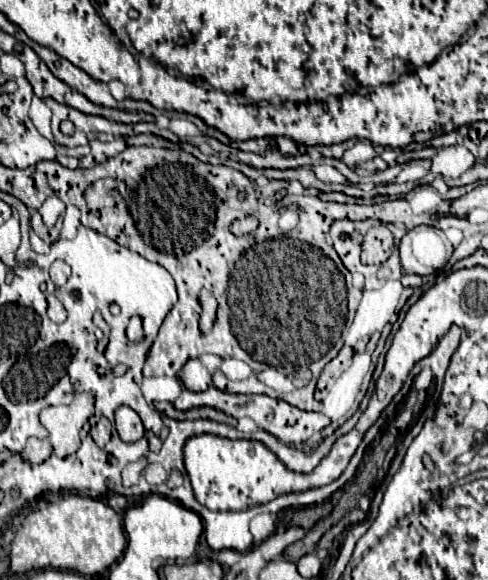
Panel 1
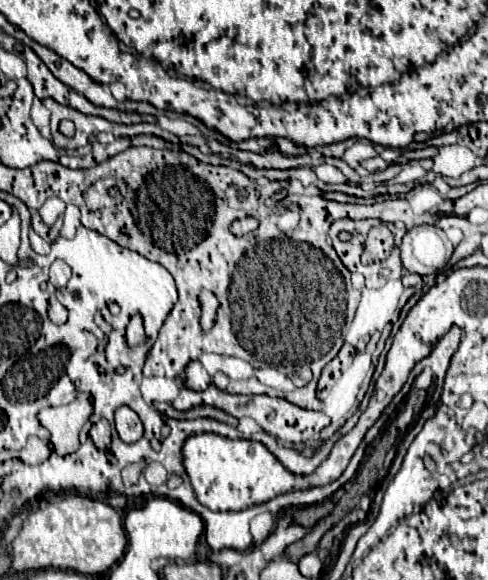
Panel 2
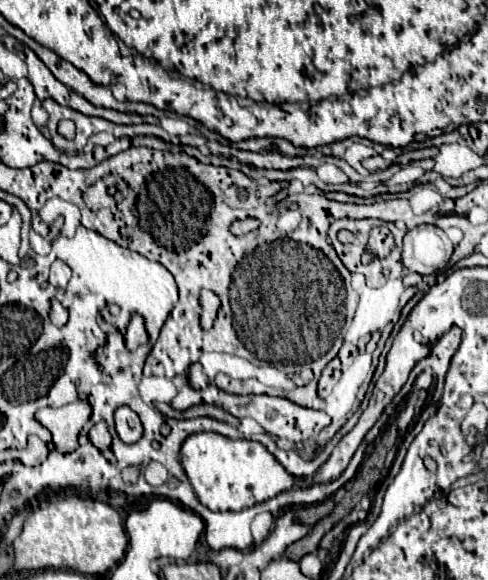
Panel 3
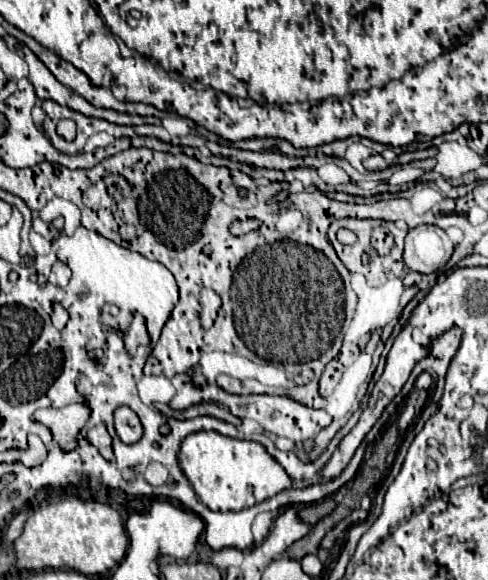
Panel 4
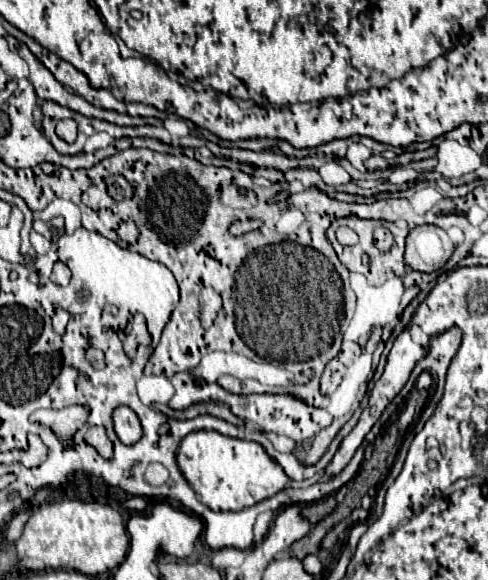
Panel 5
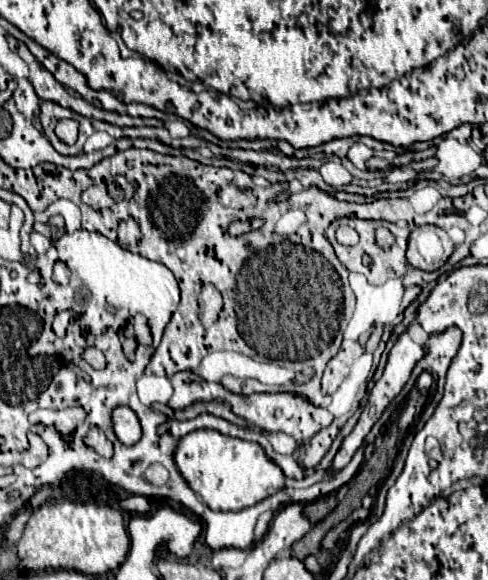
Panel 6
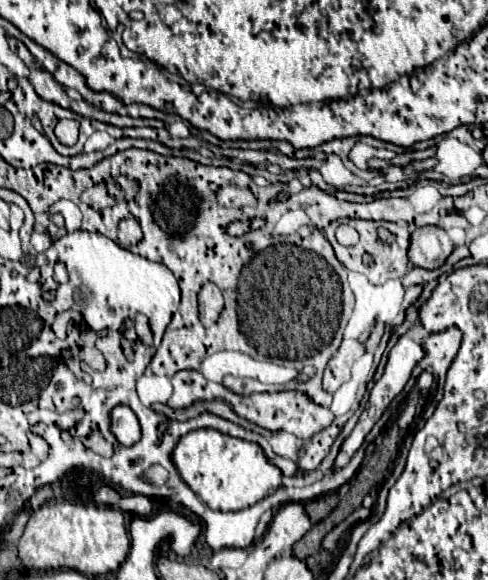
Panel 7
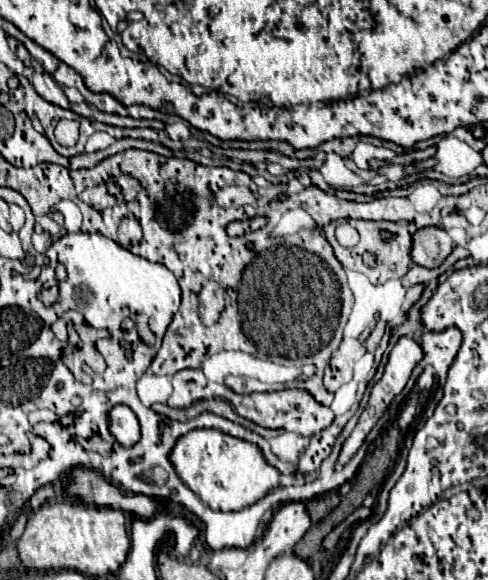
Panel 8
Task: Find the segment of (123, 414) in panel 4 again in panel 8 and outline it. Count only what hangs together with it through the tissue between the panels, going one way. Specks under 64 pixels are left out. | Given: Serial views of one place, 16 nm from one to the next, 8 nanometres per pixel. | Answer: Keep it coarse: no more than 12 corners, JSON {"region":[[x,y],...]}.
{"region":[[128,406],[108,412],[110,434],[126,448],[140,440],[138,418]]}

